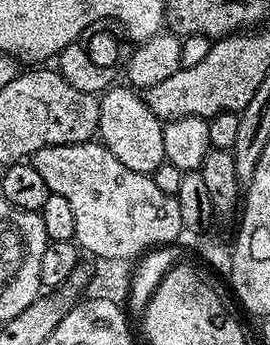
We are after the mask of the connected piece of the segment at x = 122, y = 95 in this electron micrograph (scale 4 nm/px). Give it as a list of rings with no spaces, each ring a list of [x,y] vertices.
[[[132,87],[113,88],[106,96],[100,97],[99,133],[100,143],[104,144],[127,170],[152,174],[160,164],[165,163],[163,154],[163,121],[157,117]]]

